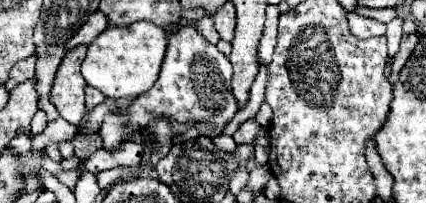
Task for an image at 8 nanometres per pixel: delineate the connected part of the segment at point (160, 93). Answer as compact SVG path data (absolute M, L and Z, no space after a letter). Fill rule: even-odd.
M192 25L178 29L168 39L166 57L154 87L146 91L146 95L138 95L138 99L132 101L132 105L128 107L128 117L106 115L100 129L104 147L116 149L126 135L146 129L154 117L170 117L172 121L178 123L208 121L210 125L204 131L206 137L214 137L222 133L224 125L238 111L238 105L230 95L230 79L232 79L232 63L228 61L226 55L218 51L216 45L204 39L202 33Z

